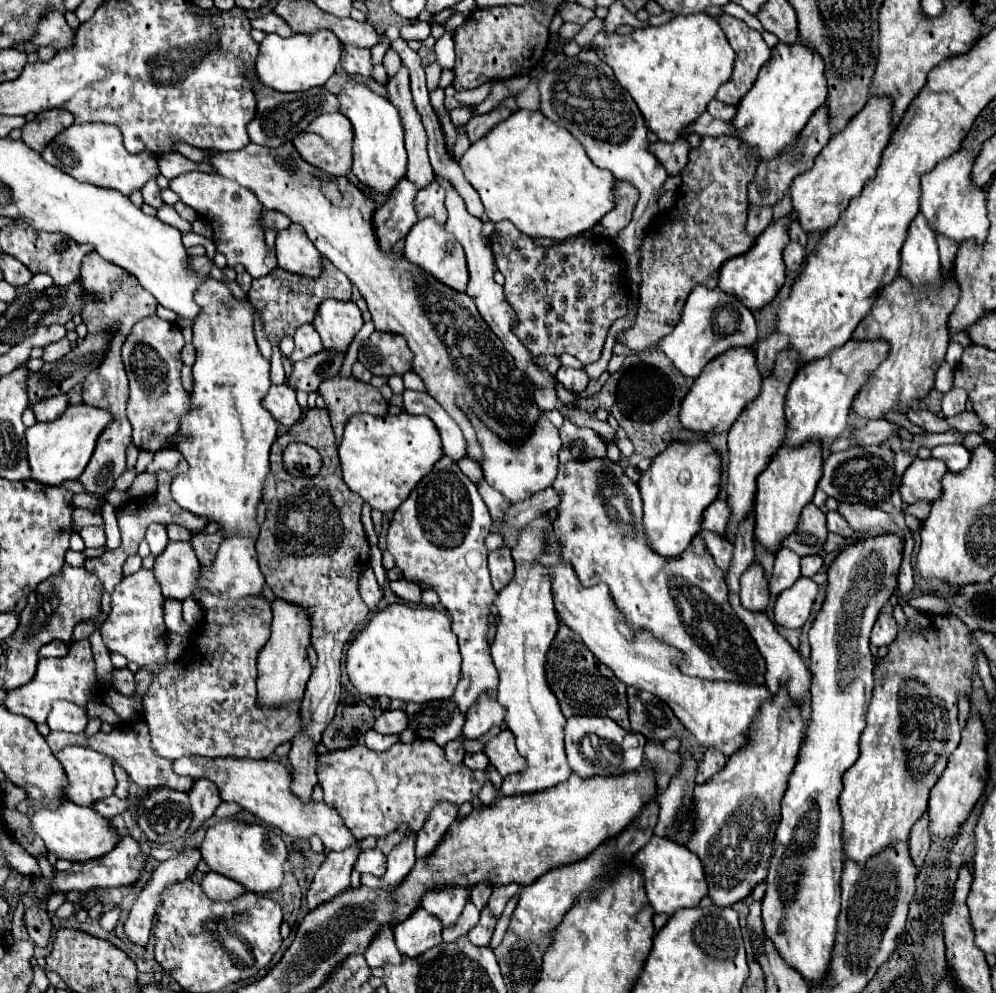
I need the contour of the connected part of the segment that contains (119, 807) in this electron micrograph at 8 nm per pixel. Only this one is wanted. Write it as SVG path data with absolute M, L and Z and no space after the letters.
M111 795L111 797L103 799L103 801L97 801L97 803L93 805L93 809L95 809L97 813L101 813L103 817L115 817L115 815L125 813L133 803L135 803L135 799L119 799L119 797Z

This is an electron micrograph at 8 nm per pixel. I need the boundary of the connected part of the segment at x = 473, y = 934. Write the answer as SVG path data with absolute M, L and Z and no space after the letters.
M483 907L479 923L469 931L467 937L471 939L473 945L477 945L477 947L487 947L489 941L491 941L491 935L493 935L495 923L497 923L497 919L495 919L495 915L489 911L489 907Z

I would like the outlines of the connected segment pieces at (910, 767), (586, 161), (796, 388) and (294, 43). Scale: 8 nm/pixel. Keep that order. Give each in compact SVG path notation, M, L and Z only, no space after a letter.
M919 611L915 617L909 617L905 627L899 627L895 641L889 645L889 653L887 657L875 667L875 687L873 687L873 697L869 703L869 711L867 711L867 727L861 733L861 755L855 761L853 767L849 767L843 775L843 791L839 797L839 805L841 805L841 815L843 815L843 849L845 849L845 857L853 859L853 861L867 861L869 857L873 857L875 853L883 851L887 845L891 845L893 841L905 841L909 837L909 831L913 827L913 823L923 815L923 811L927 809L927 801L929 801L929 791L931 787L937 783L937 779L941 777L949 755L957 749L959 745L959 721L957 721L957 697L959 695L967 695L971 697L971 673L973 673L973 657L979 651L977 641L973 641L971 637L971 629L953 613L941 613L941 615L933 615L933 613L925 613Z
M513 111L485 137L475 141L459 159L459 165L465 179L471 181L473 189L479 193L485 205L485 215L495 223L507 219L529 237L575 237L581 231L597 225L615 205L613 173L593 165L583 145L579 145L579 141L575 141L575 137L567 133L567 129L555 125L553 121L547 121L547 117L543 117L539 111Z
M849 339L827 357L809 361L807 365L799 367L785 399L787 435L783 443L797 447L809 439L837 439L847 427L847 415L851 411L855 395L859 393L867 377L871 377L871 373L877 369L879 361L887 357L887 353L889 345L885 339Z
M323 29L317 33L293 33L291 37L267 35L259 47L257 75L261 83L277 91L303 91L323 85L341 59L341 41L335 33Z

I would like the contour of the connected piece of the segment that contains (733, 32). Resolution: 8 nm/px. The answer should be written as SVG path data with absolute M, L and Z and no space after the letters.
M721 15L721 29L735 49L733 75L717 91L717 99L729 105L737 105L743 95L753 87L759 69L771 57L771 49L765 45L759 31L747 27L743 21L731 15Z

